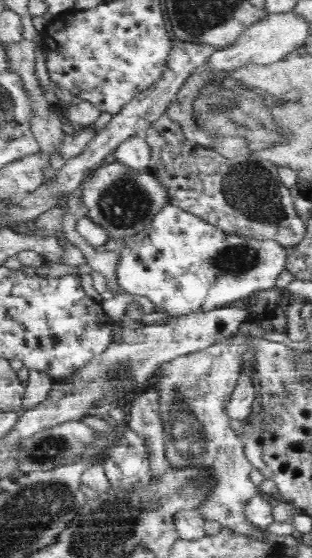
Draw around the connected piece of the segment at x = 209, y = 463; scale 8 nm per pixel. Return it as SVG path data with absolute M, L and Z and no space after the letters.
M239 332L236 337L231 342L213 344L204 350L163 362L155 373L155 388L159 420L167 436L169 466L175 469L195 466L208 472L212 484L199 504L205 520L218 522L235 533L251 536L259 528L247 520L243 510L259 491L251 481L253 465L244 453L244 439L231 428L232 418L227 412L228 402L242 372L242 355L246 352L244 344L248 338Z

